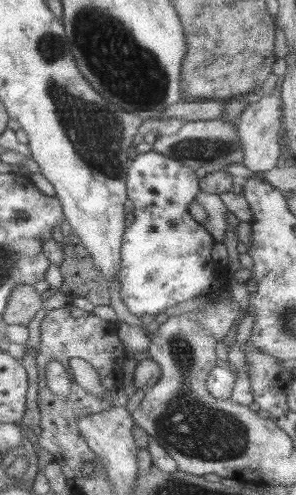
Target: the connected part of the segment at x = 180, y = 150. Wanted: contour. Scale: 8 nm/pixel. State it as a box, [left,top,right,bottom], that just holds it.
[152,119,245,173]

